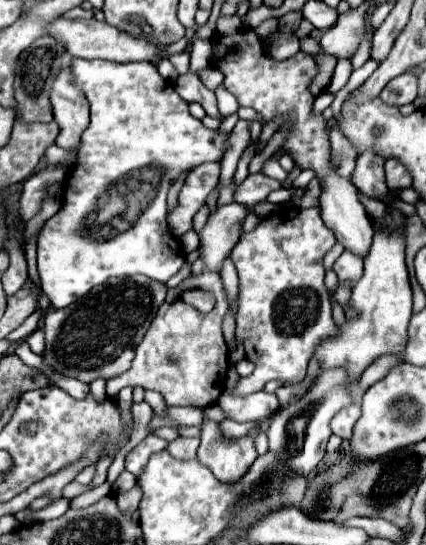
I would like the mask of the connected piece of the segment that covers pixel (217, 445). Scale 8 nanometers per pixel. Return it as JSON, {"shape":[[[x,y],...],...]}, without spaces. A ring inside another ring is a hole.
{"shape":[[[217,422],[201,424],[201,446],[197,460],[207,466],[219,482],[237,482],[255,462],[257,452],[251,438],[227,440],[221,436]]]}

